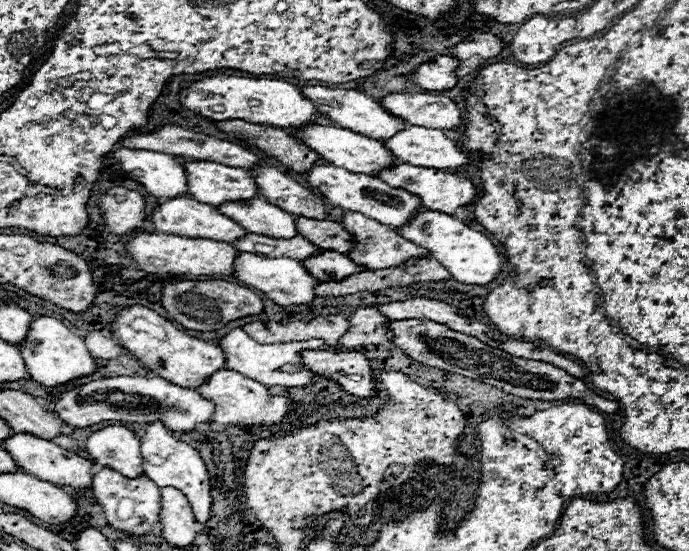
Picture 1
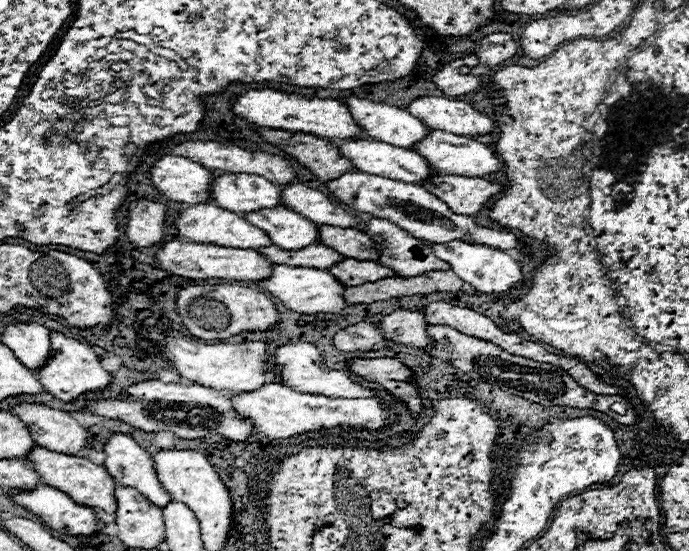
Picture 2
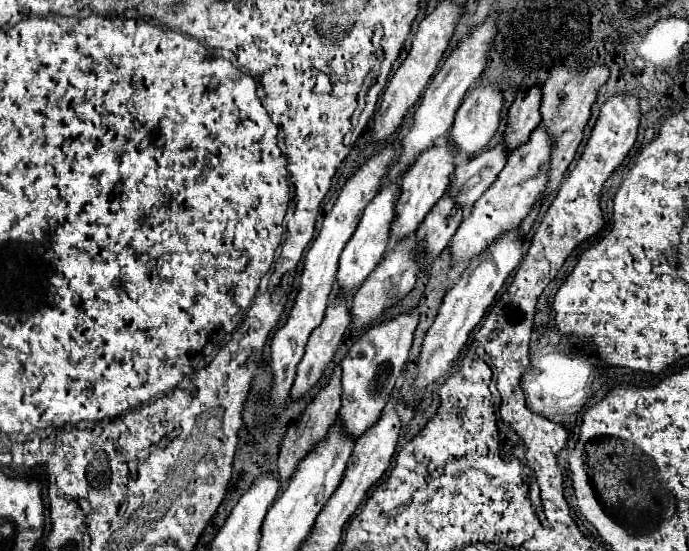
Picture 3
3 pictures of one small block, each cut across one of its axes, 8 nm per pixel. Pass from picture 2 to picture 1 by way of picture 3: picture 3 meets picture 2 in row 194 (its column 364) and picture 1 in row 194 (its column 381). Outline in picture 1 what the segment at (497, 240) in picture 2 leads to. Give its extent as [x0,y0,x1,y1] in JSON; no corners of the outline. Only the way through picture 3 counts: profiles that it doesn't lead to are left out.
[304,164,424,228]

